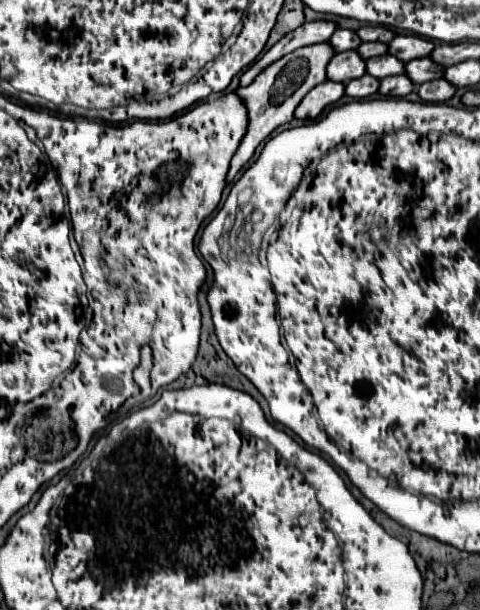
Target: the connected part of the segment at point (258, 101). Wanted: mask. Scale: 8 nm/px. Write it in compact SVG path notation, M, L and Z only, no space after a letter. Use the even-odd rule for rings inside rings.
M328 42L298 48L296 52L286 54L284 58L280 58L272 66L268 66L248 88L236 88L234 90L248 110L248 126L246 126L246 134L244 134L240 146L236 148L236 152L232 156L230 170L226 176L228 184L234 180L238 170L252 158L258 144L262 140L266 140L276 128L280 128L282 124L288 124L294 118L294 110L300 104L300 100L314 86L318 86L326 80L326 64L330 62L332 56L334 56L334 50L332 50L332 46L328 46Z

